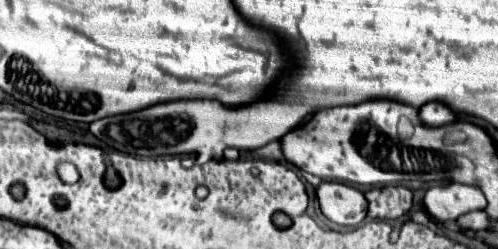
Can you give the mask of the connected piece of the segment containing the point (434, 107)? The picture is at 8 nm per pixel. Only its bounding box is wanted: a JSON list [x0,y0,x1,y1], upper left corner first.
[420,102,454,126]

